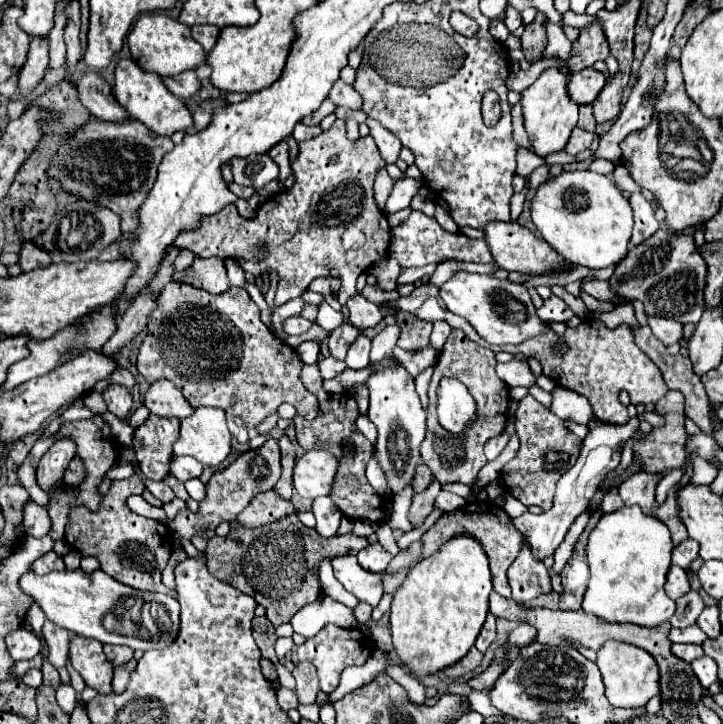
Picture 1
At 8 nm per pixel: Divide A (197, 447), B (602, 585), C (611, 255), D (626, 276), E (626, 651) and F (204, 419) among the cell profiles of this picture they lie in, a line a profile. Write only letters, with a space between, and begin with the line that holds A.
A F
B
C
D
E

